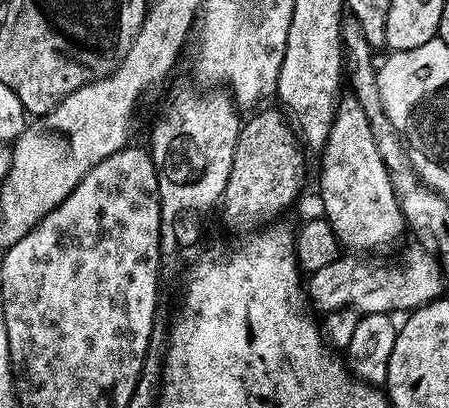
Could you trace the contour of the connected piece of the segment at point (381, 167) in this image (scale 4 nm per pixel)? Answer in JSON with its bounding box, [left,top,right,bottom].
[319,93,406,253]

